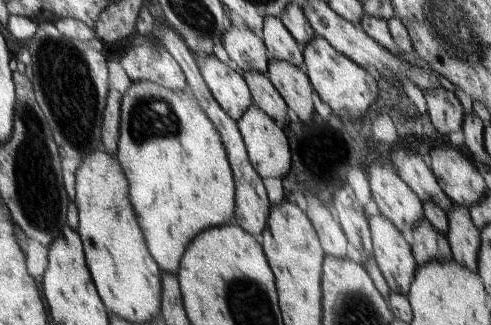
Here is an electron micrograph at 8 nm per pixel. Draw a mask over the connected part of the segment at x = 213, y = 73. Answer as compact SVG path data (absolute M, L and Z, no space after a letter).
M211 54L198 62L204 82L213 98L229 118L238 121L240 116L254 104L250 90L242 78L242 72Z

